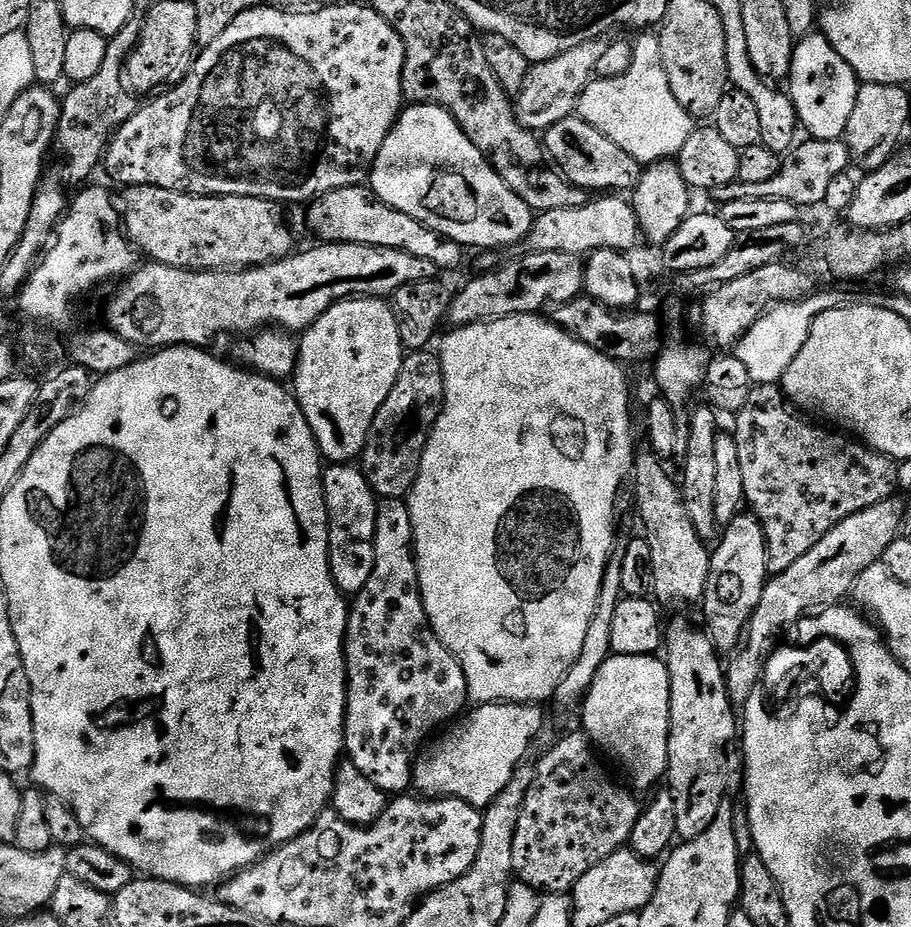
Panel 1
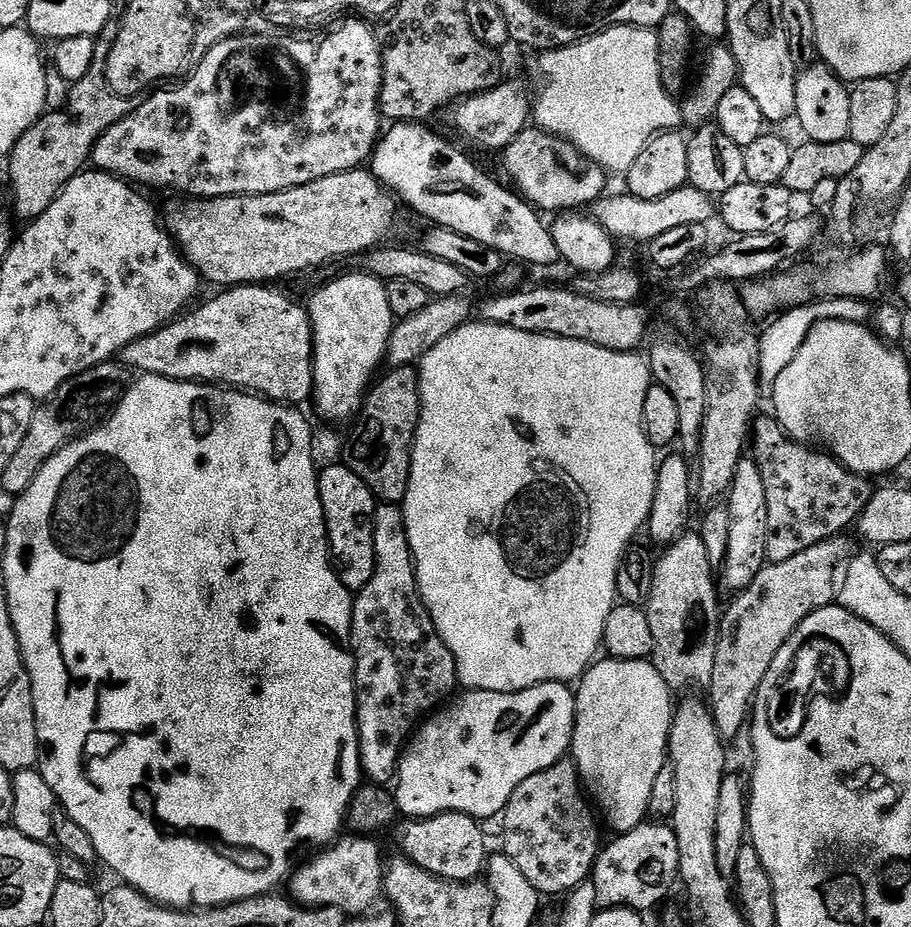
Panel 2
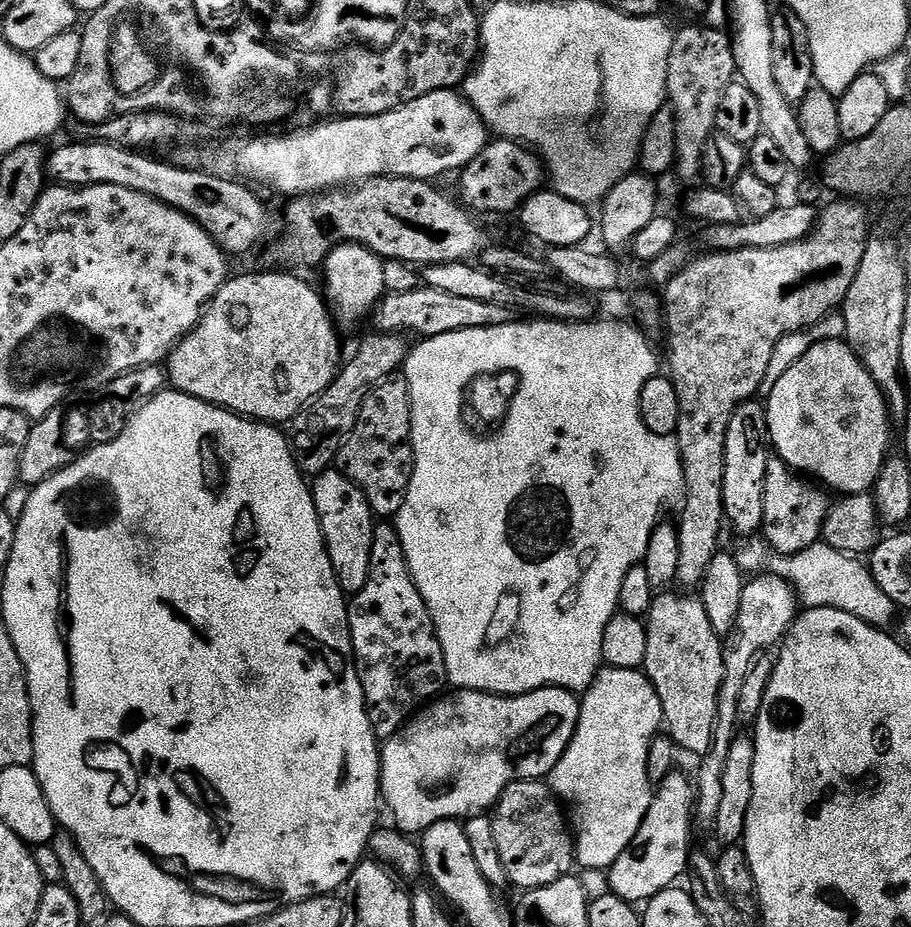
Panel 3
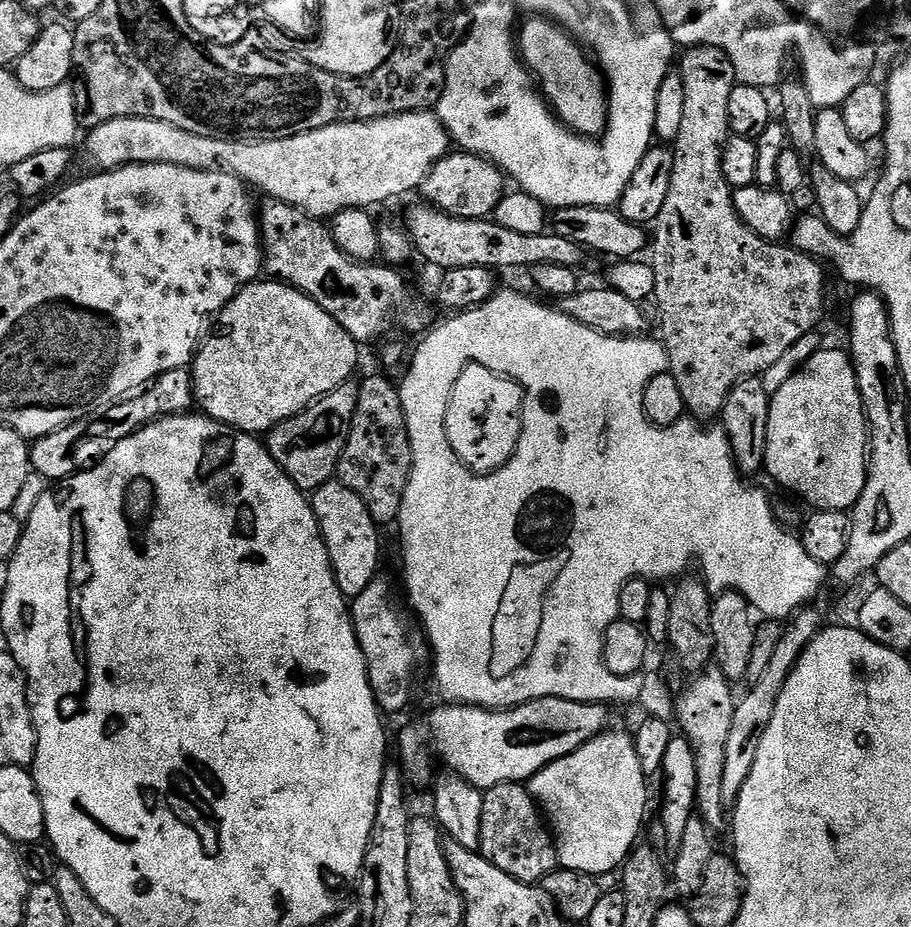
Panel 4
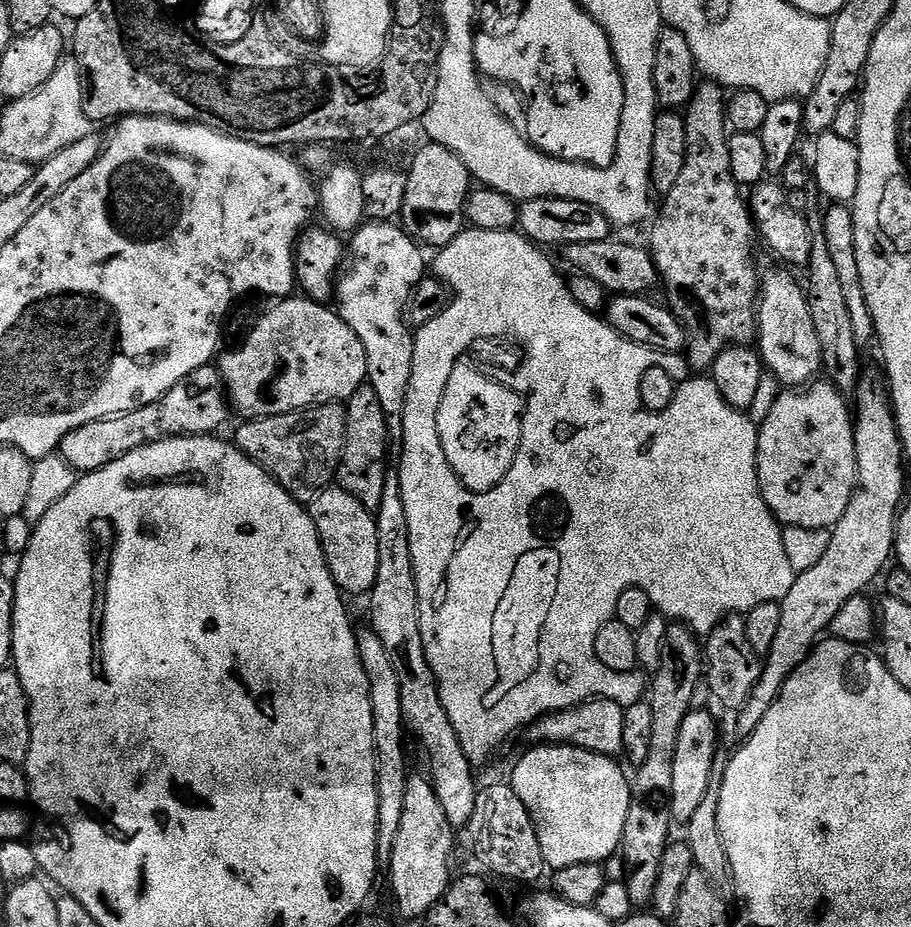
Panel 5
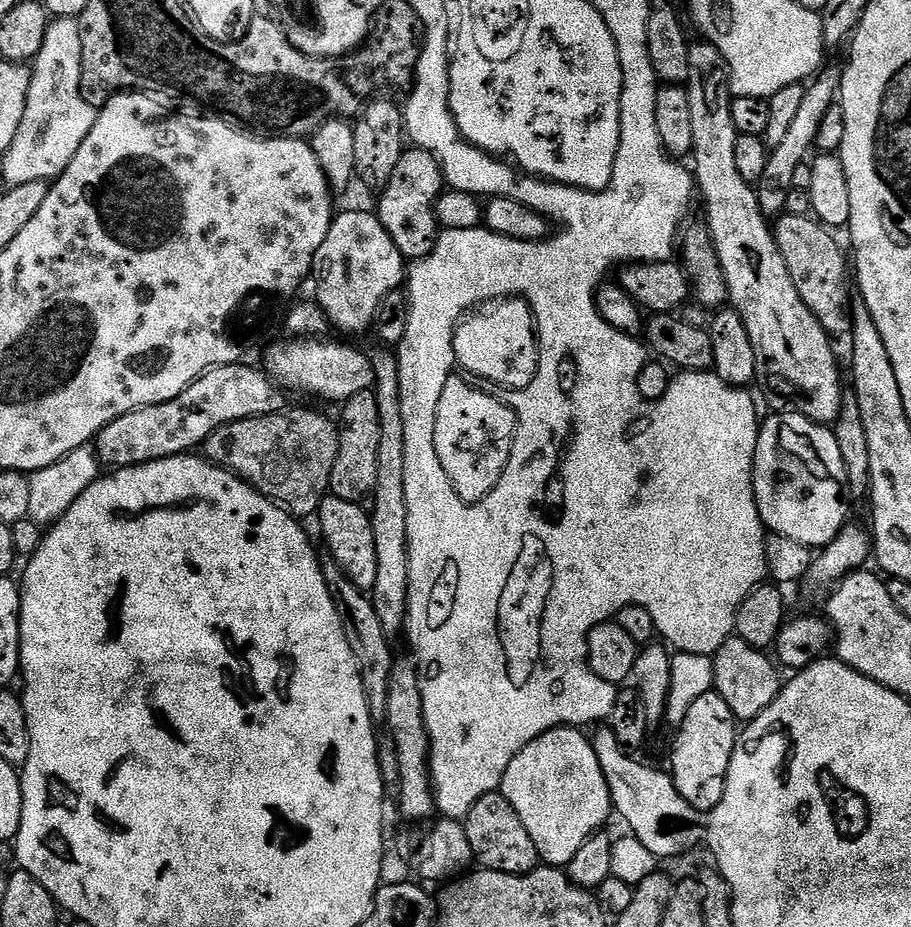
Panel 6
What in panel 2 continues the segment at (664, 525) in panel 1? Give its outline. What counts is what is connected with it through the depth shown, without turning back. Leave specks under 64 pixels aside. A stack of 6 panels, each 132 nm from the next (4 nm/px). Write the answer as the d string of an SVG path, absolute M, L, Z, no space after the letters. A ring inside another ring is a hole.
M685 531L675 541L663 549L661 556L655 557L654 586L650 586L650 598L646 611L650 618L650 634L654 634L654 646L650 657L653 666L666 678L666 686L673 693L684 694L687 688L703 689L714 674L714 654L720 637L722 603L716 597L718 580L714 575L714 565L706 555L706 545L695 531Z

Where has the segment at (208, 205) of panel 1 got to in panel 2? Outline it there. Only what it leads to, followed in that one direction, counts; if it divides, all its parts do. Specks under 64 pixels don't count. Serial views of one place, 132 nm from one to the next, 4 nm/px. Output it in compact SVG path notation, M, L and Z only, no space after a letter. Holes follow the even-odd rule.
M361 166L306 182L306 186L294 186L274 194L261 196L213 196L192 198L189 204L172 204L166 212L166 227L176 241L180 255L187 260L201 281L221 284L227 290L242 284L268 284L280 282L283 276L296 276L311 268L320 268L331 260L343 256L356 256L381 247L384 240L396 228L396 204L393 193L381 184L367 167Z

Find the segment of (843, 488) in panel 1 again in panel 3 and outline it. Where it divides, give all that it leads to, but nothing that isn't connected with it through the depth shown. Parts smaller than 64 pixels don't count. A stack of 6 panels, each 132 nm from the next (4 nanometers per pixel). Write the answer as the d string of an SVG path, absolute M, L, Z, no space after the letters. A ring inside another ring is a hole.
M779 458L768 461L764 497L766 507L762 509L762 540L780 558L796 556L802 550L818 543L822 536L824 519L832 508L829 493L819 483L809 482L805 477L785 466Z

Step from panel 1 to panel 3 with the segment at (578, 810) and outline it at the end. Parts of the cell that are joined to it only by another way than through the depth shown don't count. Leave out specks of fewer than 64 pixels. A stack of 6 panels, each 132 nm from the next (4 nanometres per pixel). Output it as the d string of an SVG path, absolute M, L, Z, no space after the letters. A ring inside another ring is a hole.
M543 779L515 780L496 801L491 817L494 843L498 845L502 866L506 866L509 885L517 884L520 890L550 886L550 882L558 882L558 878L573 871L574 836L561 801Z

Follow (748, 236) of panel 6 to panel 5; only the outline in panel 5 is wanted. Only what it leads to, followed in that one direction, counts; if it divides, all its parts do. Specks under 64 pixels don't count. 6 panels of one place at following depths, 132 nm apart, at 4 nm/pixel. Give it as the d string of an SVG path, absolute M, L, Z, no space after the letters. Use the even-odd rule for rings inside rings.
M772 272L761 281L757 331L760 359L765 369L771 375L773 372L784 386L807 386L817 379L822 365L814 318L810 318L805 289L796 285L790 273Z

